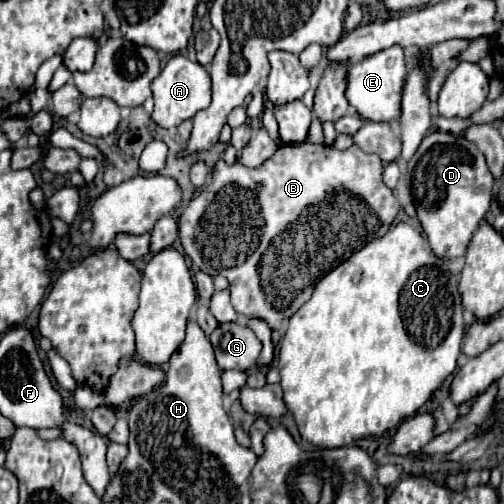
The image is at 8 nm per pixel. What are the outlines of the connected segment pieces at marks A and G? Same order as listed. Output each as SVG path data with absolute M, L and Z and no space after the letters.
M174 55L160 71L160 75L152 81L152 93L154 93L152 119L166 129L178 127L182 121L192 119L200 109L206 109L210 105L210 75L206 67L200 65L198 61L190 61L184 55Z
M222 323L210 335L210 343L216 353L216 363L222 371L226 369L250 369L260 351L262 343L252 333L252 329L242 327L240 323Z

